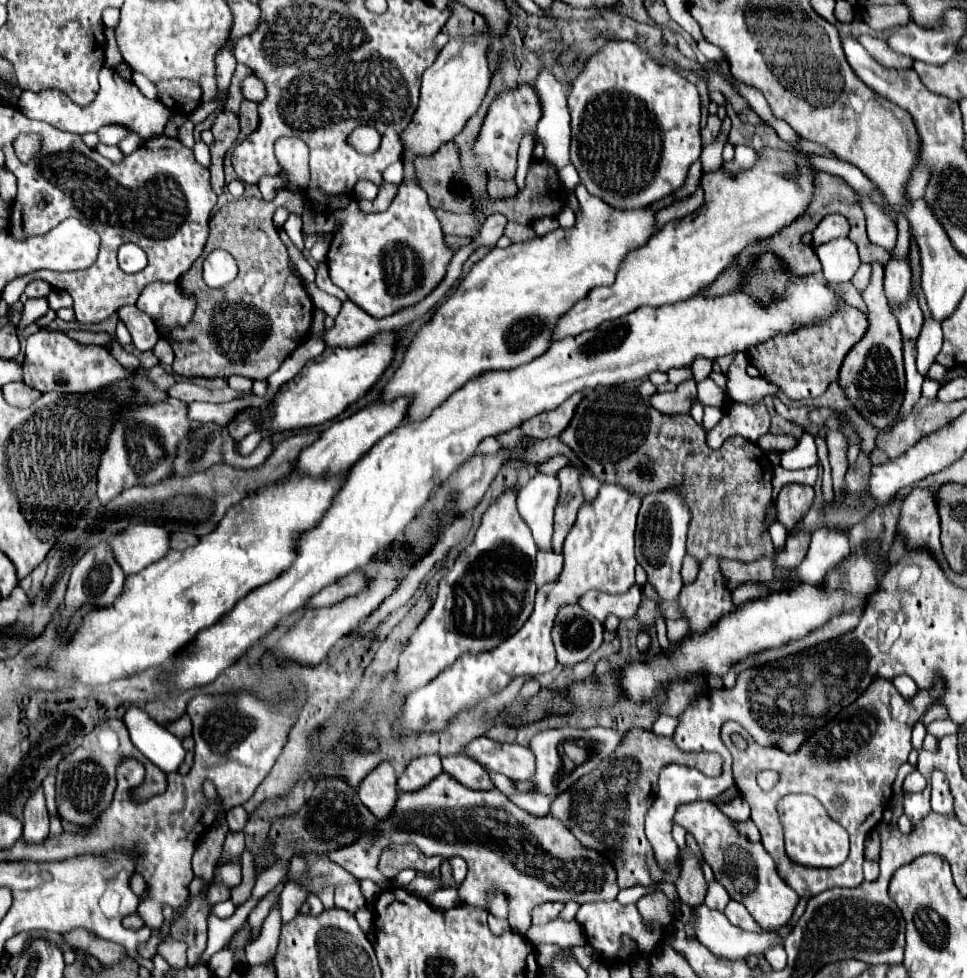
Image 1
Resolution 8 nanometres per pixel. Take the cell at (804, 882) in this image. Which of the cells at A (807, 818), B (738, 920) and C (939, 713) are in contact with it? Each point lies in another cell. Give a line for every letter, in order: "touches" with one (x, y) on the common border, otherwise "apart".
A: touches (828, 814)
B: apart
C: touches (928, 709)

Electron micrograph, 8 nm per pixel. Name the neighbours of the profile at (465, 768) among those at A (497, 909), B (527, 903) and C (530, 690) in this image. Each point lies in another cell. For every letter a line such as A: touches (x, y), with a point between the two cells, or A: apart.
A: apart
B: touches (464, 785)
C: apart

